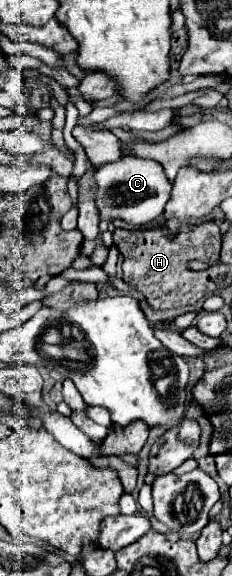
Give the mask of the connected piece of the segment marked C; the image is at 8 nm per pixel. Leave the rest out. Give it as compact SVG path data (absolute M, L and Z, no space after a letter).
M81 150L75 156L73 170L69 178L79 182L89 170L93 170L95 180L95 202L97 210L101 214L101 220L123 220L129 226L141 228L153 220L157 220L169 200L171 194L171 182L167 180L163 166L159 166L155 160L143 160L143 158L119 158L117 162L105 162L105 164L93 164L87 154Z

